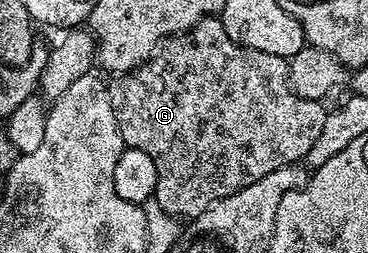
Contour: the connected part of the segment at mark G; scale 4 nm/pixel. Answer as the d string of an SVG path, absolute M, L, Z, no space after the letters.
M219 18L198 20L187 32L170 37L148 63L142 64L134 72L122 73L116 80L119 81L116 82L115 88L113 84L110 89L111 105L113 114L117 118L117 126L123 143L128 148L145 150L145 154L149 154L149 158L153 158L153 162L157 166L157 186L153 199L159 202L170 216L176 218L197 217L205 210L209 210L209 206L213 206L221 198L232 196L245 186L253 186L253 182L257 182L257 178L265 178L265 174L273 174L273 170L281 170L290 164L306 161L309 150L313 150L313 142L317 142L317 138L321 138L321 130L325 130L328 109L320 101L301 98L292 90L288 57L265 54L261 50L253 50L233 42L233 38L229 38L229 34L225 34L225 26L222 19Z

